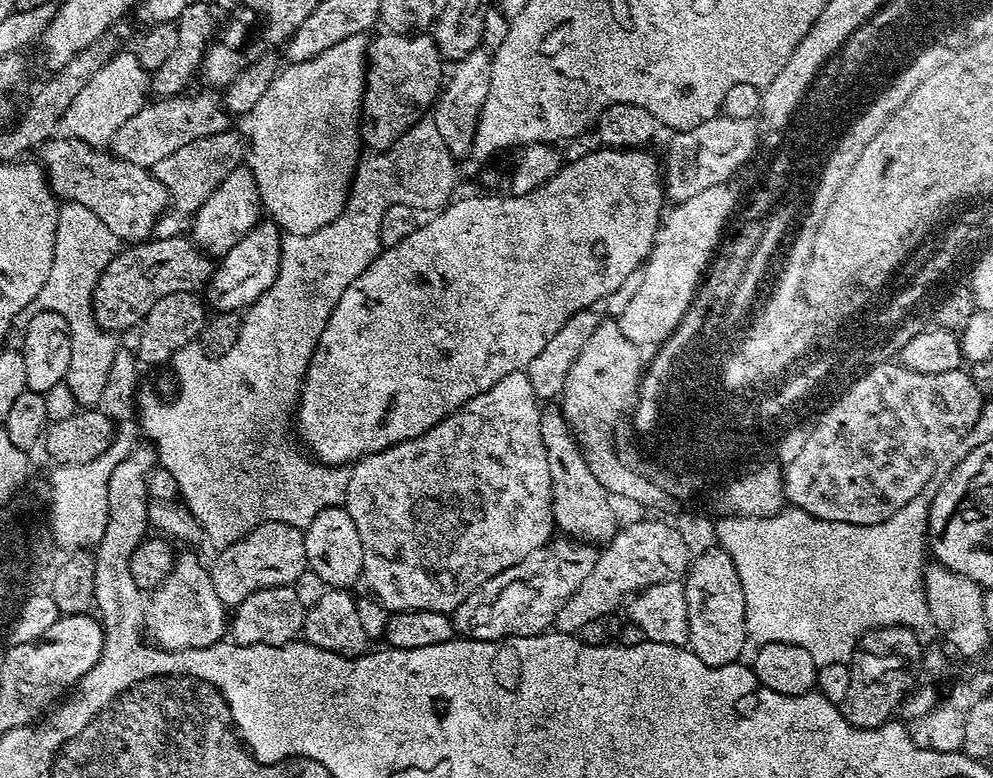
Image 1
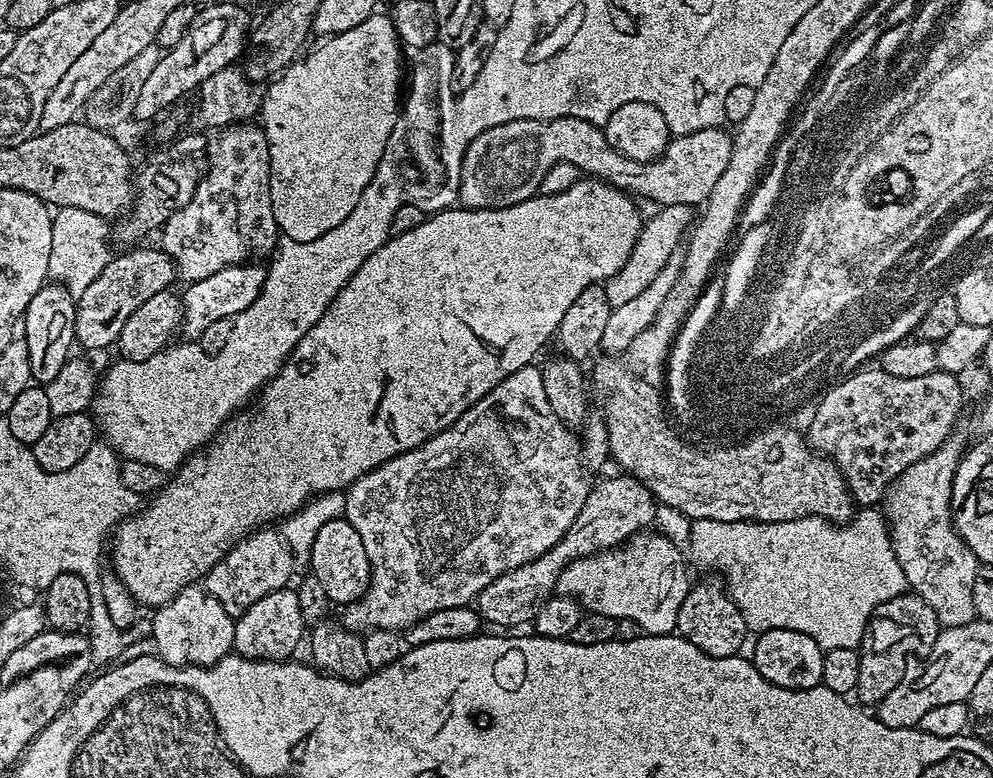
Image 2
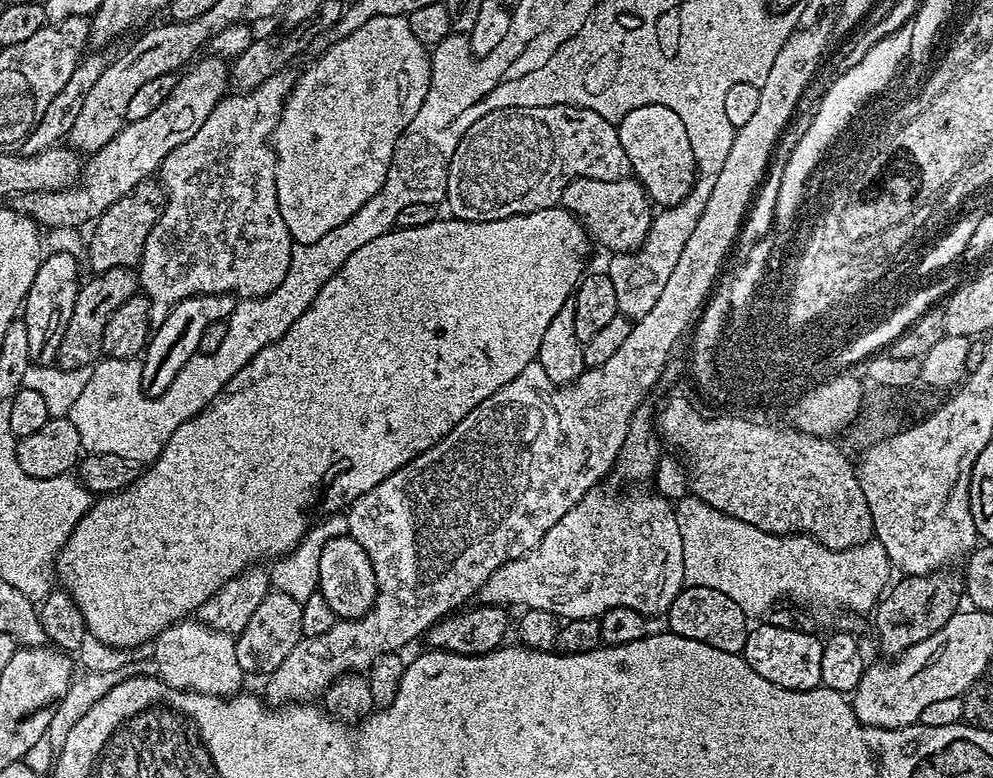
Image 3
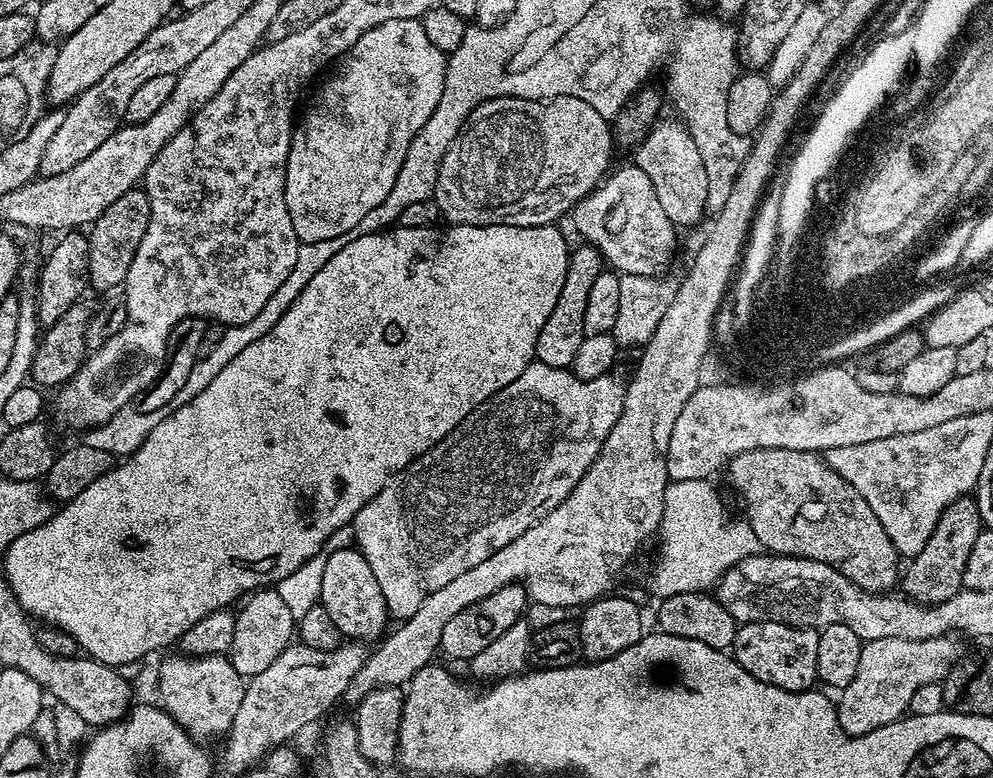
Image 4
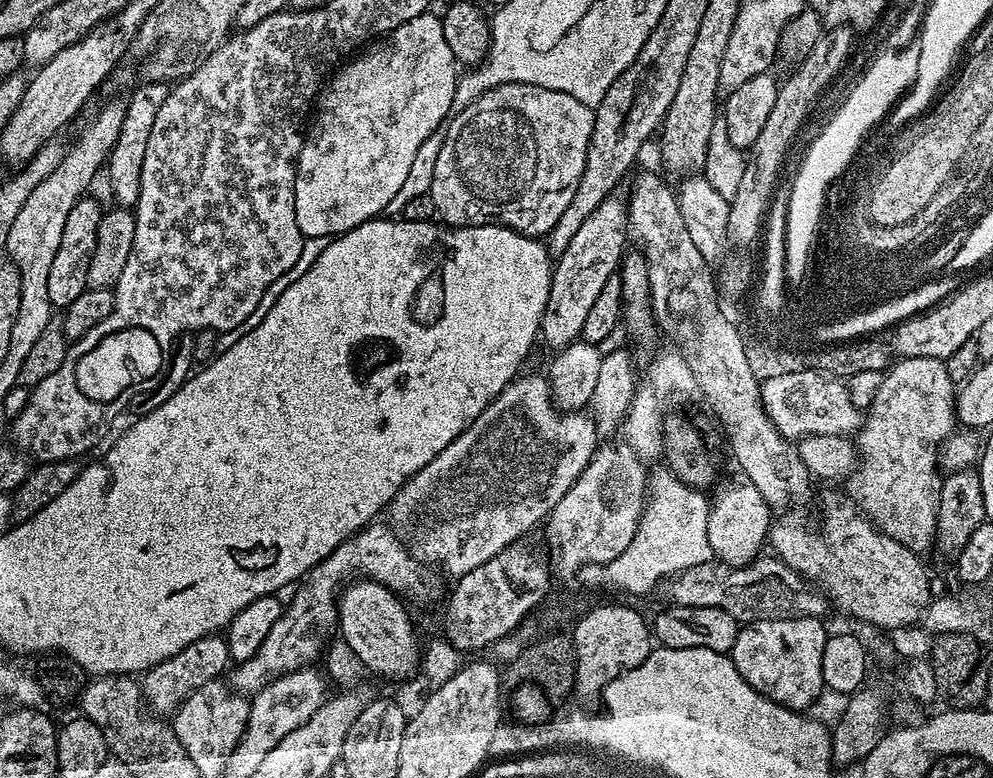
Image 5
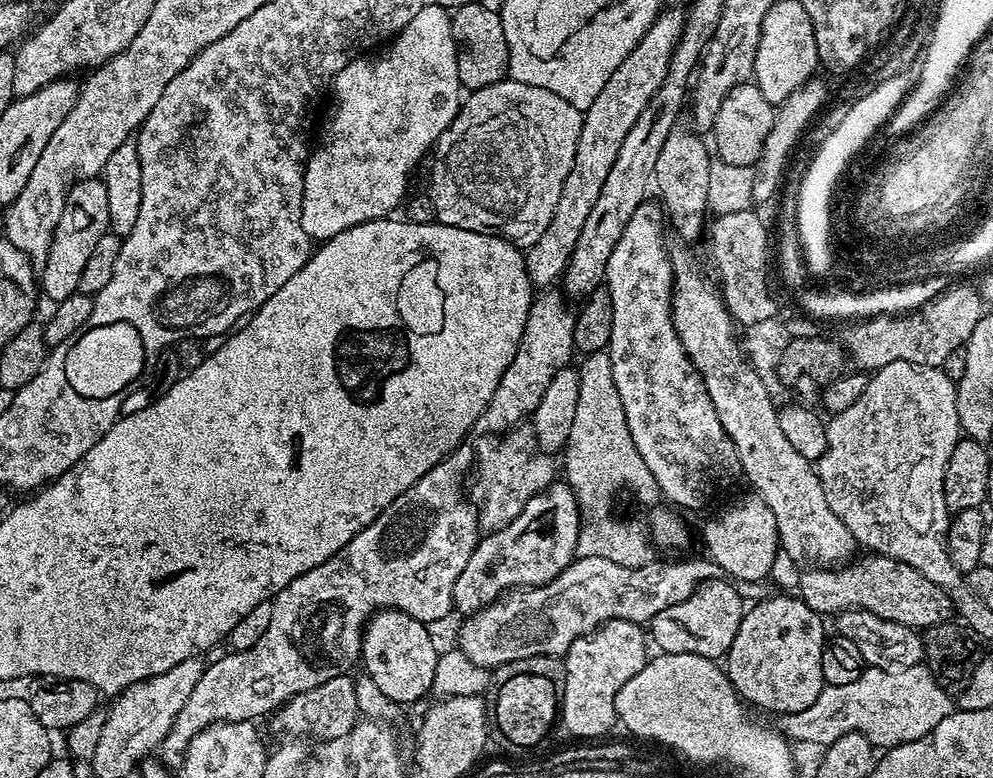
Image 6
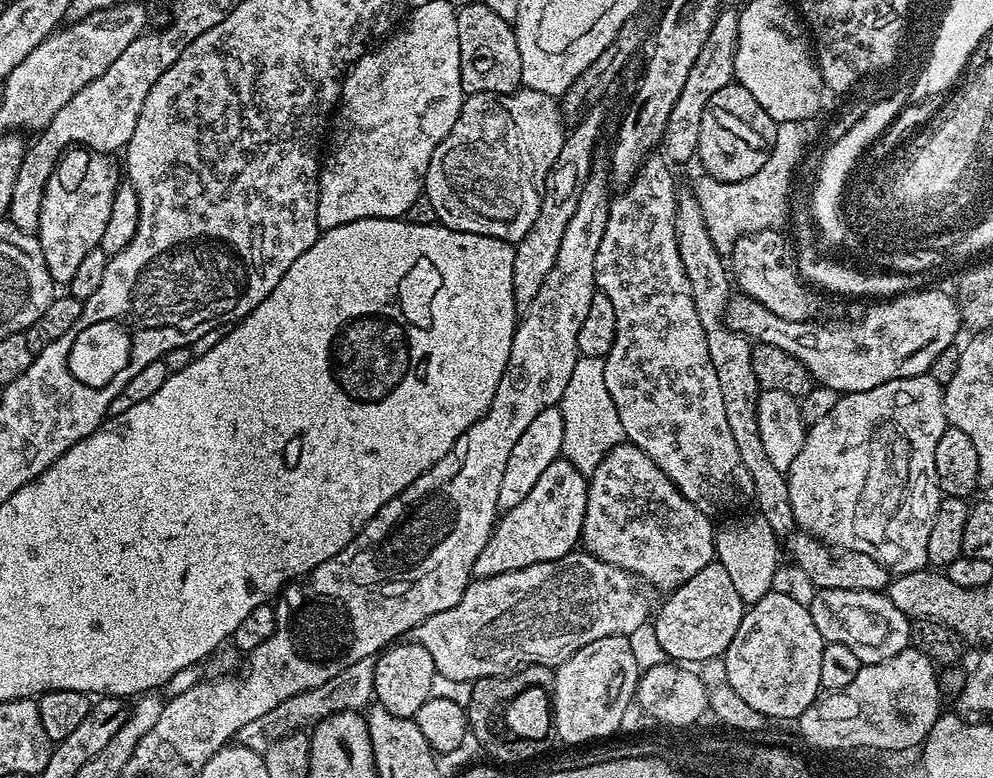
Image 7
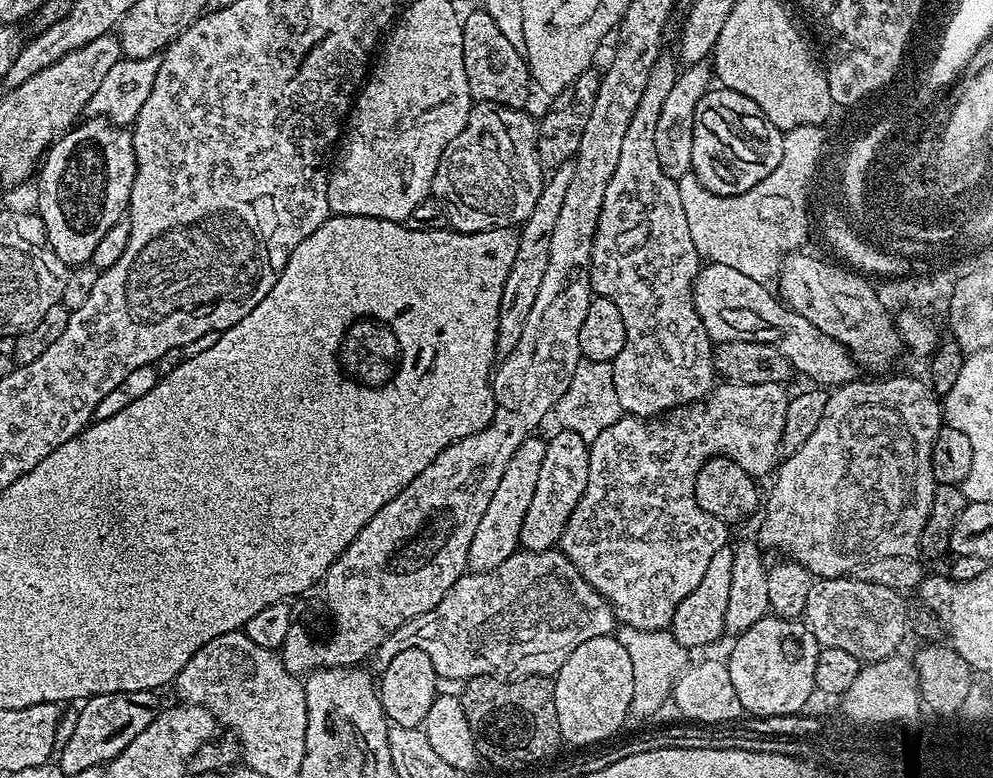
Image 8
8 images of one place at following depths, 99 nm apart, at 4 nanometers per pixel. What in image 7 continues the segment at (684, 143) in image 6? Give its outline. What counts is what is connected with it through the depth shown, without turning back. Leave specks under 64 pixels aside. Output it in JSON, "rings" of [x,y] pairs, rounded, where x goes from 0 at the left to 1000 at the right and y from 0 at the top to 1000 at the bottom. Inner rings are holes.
{"rings":[[[693,249],[693,252],[684,253],[681,265],[681,305],[687,326],[687,339],[691,347],[691,357],[695,357],[695,378],[699,378],[699,393],[707,414],[707,424],[711,428],[711,442],[715,445],[715,465],[719,465],[719,476],[723,481],[723,496],[727,496],[731,542],[735,542],[735,553],[739,558],[743,584],[747,584],[747,594],[751,596],[759,620],[760,649],[765,656],[764,662],[774,672],[781,690],[785,694],[797,693],[804,675],[799,666],[799,653],[796,650],[793,611],[783,604],[775,594],[775,589],[771,589],[771,578],[763,558],[761,515],[767,500],[759,481],[759,465],[757,464],[759,442],[746,427],[738,427],[729,415],[733,388],[739,380],[739,360],[731,343],[730,330],[721,320],[711,296],[705,260],[700,251]]]}

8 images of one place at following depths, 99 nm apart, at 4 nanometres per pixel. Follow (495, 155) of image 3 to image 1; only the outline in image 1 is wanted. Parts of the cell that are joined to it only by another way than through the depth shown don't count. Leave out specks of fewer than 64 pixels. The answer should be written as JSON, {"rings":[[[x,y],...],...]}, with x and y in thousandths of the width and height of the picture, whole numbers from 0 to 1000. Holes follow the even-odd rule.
{"rings":[[[726,147],[699,162],[690,170],[681,170],[673,185],[673,211],[671,206],[671,252],[674,258],[686,260],[707,249],[707,244],[715,244],[715,239],[732,237],[737,225],[756,203],[765,185],[766,161],[758,152],[735,152]]]}

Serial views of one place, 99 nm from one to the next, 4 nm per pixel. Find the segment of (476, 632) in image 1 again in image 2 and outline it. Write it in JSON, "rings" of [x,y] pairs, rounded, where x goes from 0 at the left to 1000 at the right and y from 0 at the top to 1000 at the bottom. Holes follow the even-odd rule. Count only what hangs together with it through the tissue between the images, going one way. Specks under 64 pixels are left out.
{"rings":[[[629,611],[627,616],[628,623],[625,627],[624,617],[620,612],[612,612],[609,617],[601,616],[597,621],[590,645],[586,645],[586,656],[582,656],[582,666],[578,666],[574,681],[570,681],[570,686],[563,697],[554,707],[550,707],[550,712],[497,743],[497,748],[493,748],[493,753],[485,757],[477,772],[477,780],[483,788],[484,798],[491,801],[492,797],[493,801],[501,802],[504,806],[501,808],[504,810],[515,808],[512,807],[515,802],[524,802],[527,797],[535,798],[539,793],[541,783],[553,770],[566,733],[570,733],[572,725],[577,725],[579,720],[585,720],[587,715],[597,715],[600,710],[607,710],[609,704],[619,704],[634,694],[641,684],[652,680],[656,675],[653,672],[657,668],[657,648],[659,649],[657,632],[639,612]]]}

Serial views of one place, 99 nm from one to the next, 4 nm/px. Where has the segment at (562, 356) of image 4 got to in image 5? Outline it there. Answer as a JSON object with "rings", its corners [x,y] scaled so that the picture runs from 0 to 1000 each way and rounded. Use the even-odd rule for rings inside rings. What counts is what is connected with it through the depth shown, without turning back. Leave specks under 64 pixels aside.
{"rings":[[[624,249],[611,252],[586,285],[586,292],[578,301],[574,316],[565,329],[559,330],[554,362],[554,378],[549,383],[550,398],[544,410],[543,436],[549,437],[556,450],[563,450],[584,437],[586,419],[596,391],[602,384],[610,357],[621,353],[624,335],[628,333],[630,315],[634,308],[634,289],[632,285],[632,258]]]}

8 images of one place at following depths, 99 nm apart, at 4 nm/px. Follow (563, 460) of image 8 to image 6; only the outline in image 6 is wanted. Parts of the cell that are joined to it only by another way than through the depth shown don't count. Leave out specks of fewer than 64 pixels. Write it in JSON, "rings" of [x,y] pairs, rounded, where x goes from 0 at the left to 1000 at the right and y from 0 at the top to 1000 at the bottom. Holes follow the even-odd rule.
{"rings":[[[557,620],[555,625],[539,638],[511,676],[499,684],[490,685],[479,698],[477,712],[473,712],[473,722],[465,738],[461,738],[461,748],[457,748],[457,769],[455,770],[458,785],[474,789],[485,784],[489,778],[504,770],[505,765],[513,758],[537,756],[543,751],[554,748],[570,733],[576,721],[581,719],[580,703],[584,690],[584,652],[580,644],[578,630],[571,620]]]}

